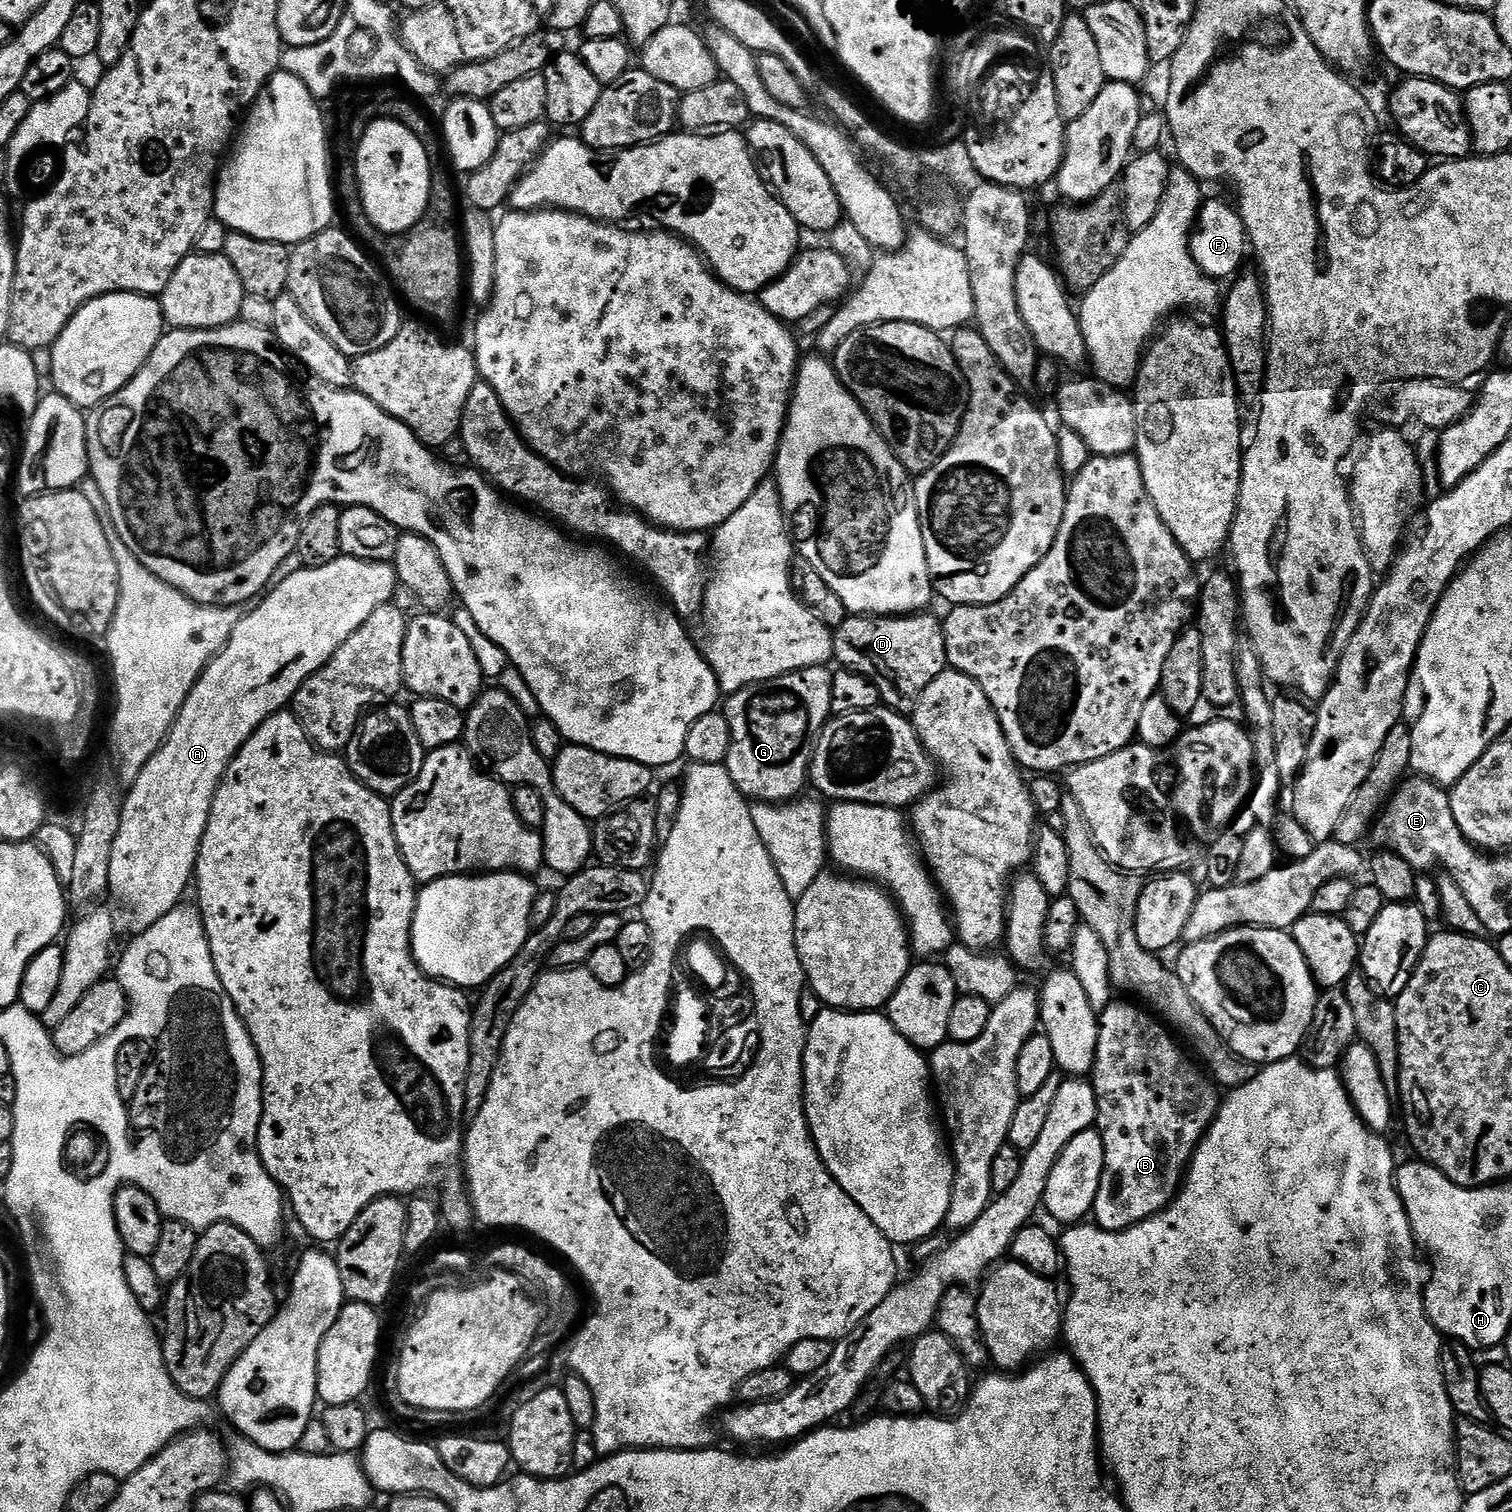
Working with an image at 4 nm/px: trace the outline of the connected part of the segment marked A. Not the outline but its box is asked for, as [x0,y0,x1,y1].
[108,554,397,933]

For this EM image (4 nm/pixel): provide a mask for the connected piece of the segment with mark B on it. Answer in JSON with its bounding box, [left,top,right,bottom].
[1090,1002,1222,1232]

